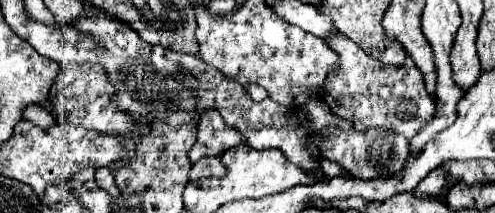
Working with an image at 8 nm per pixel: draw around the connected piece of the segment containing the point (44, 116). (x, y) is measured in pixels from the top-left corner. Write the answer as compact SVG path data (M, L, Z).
M28 105L28 107L24 107L22 117L32 121L34 125L38 125L42 129L48 129L48 127L52 127L56 123L56 119L44 107L40 107L40 105Z

